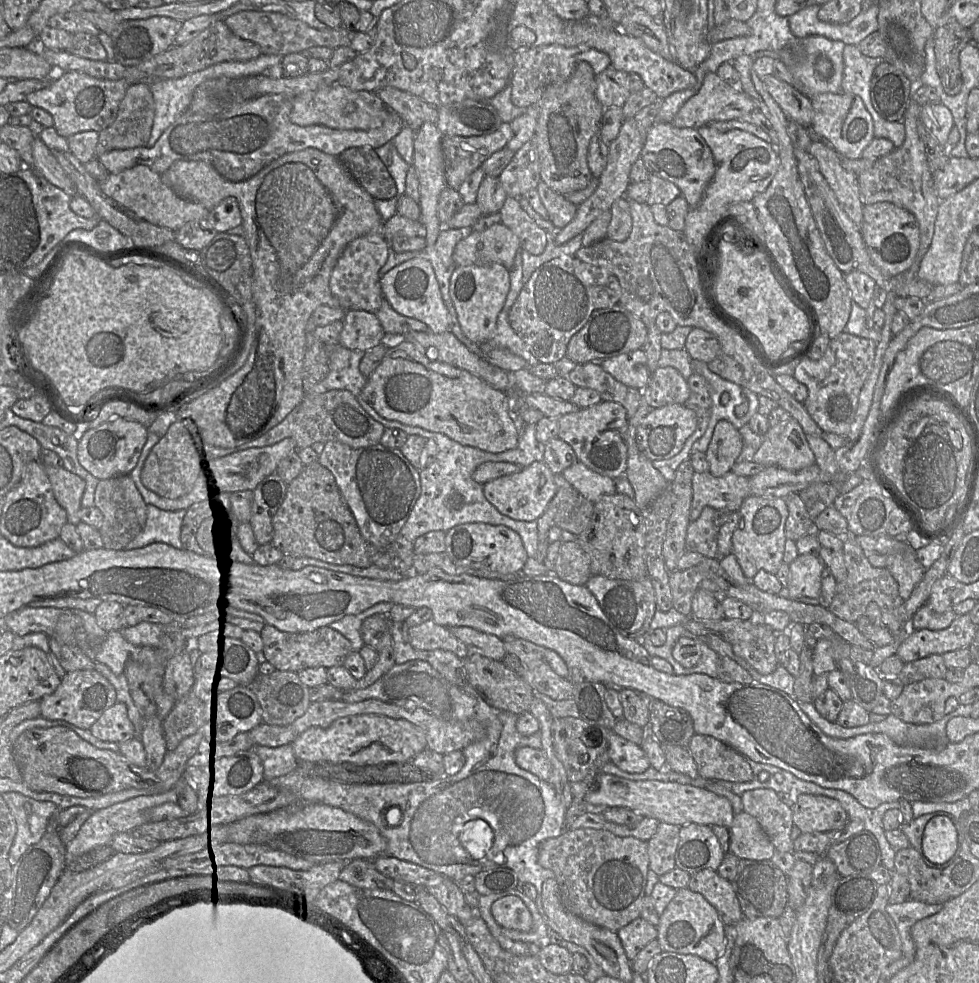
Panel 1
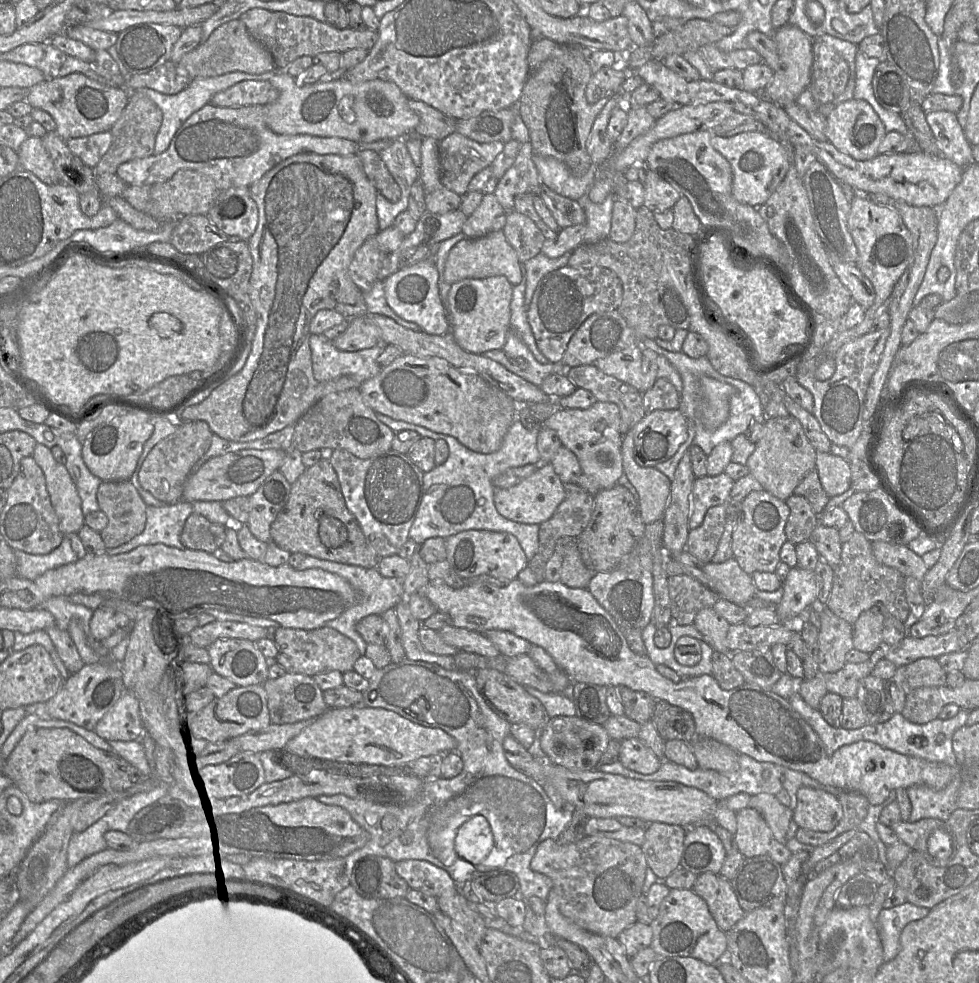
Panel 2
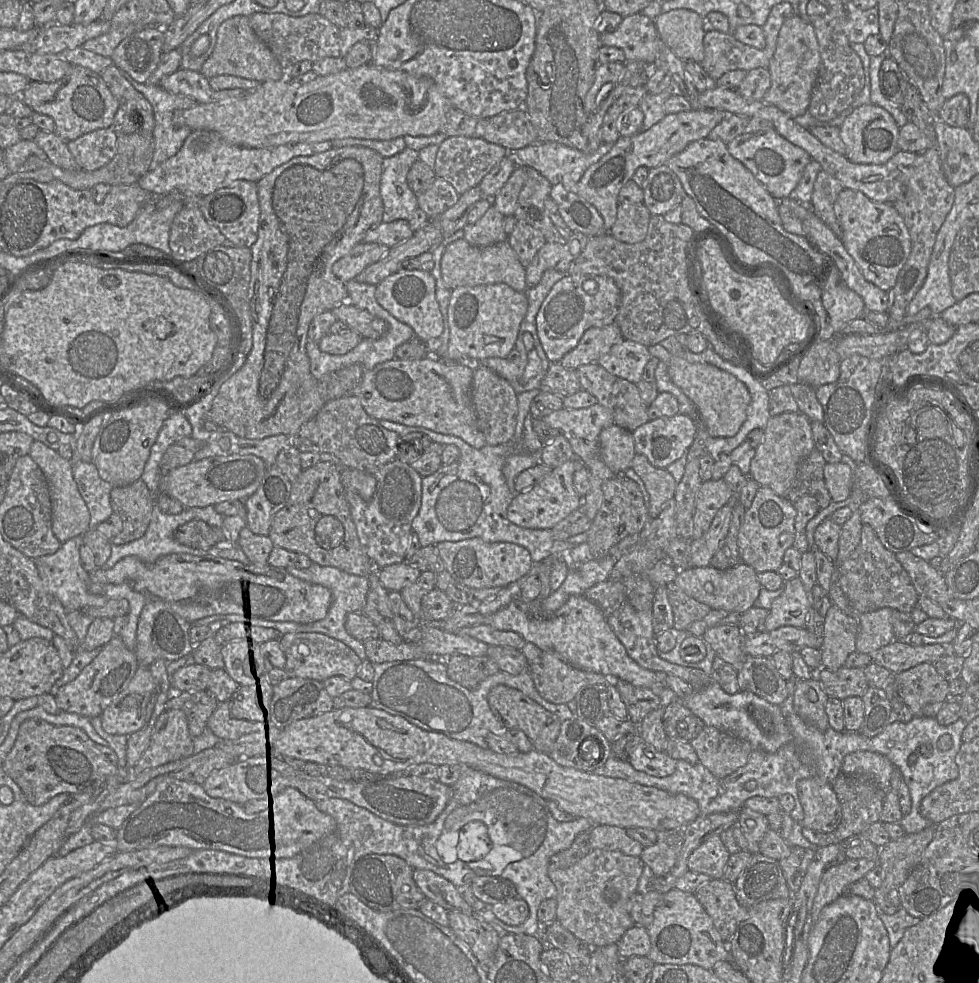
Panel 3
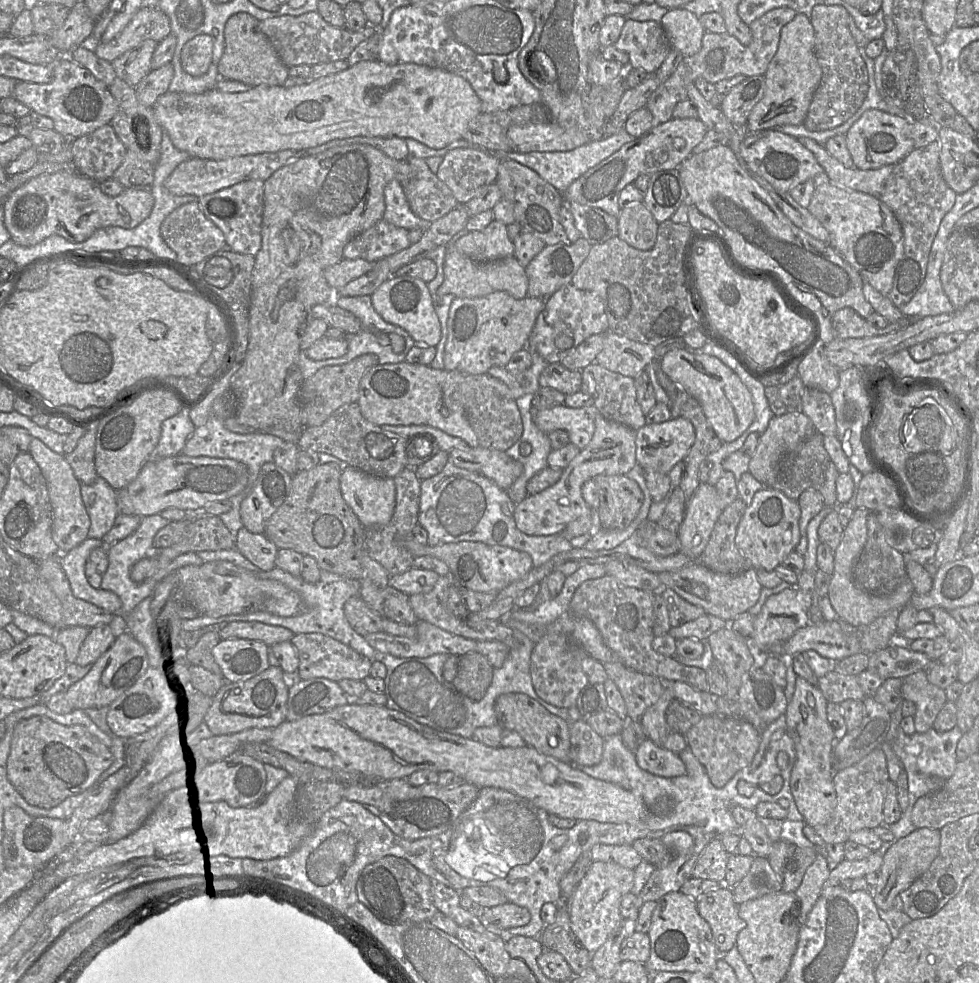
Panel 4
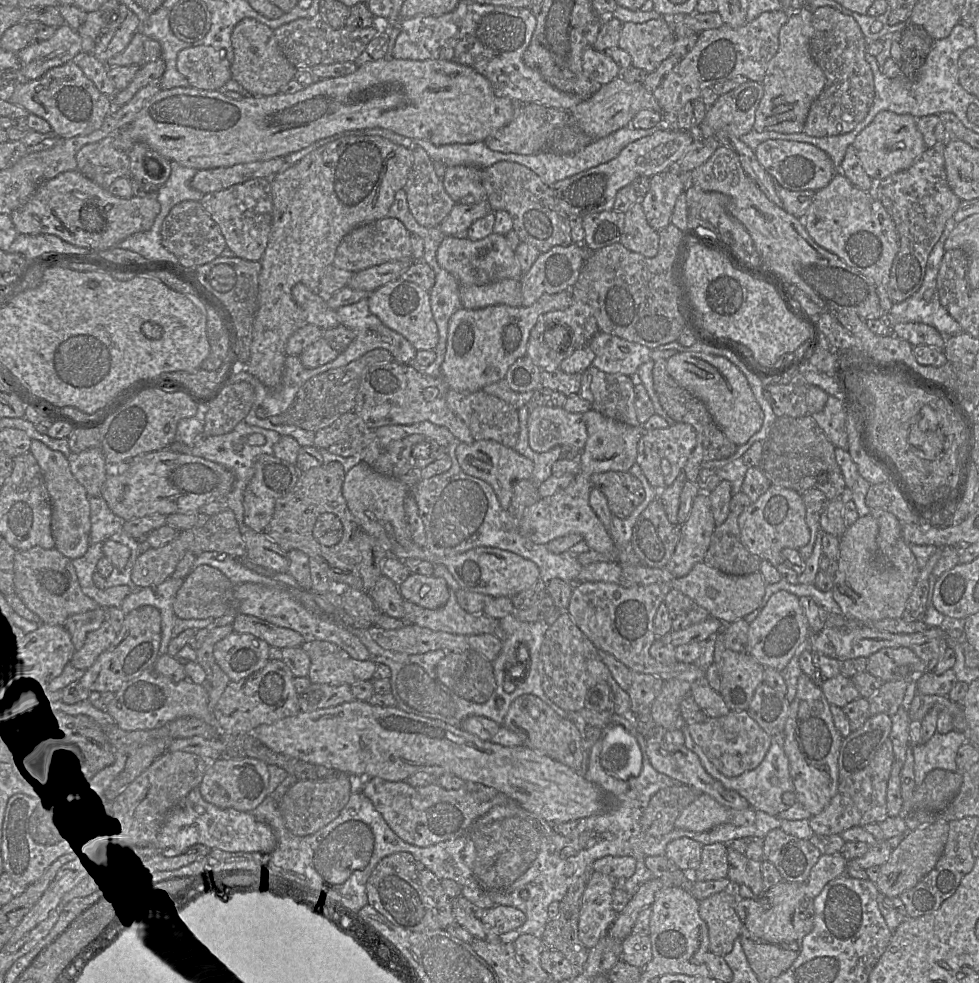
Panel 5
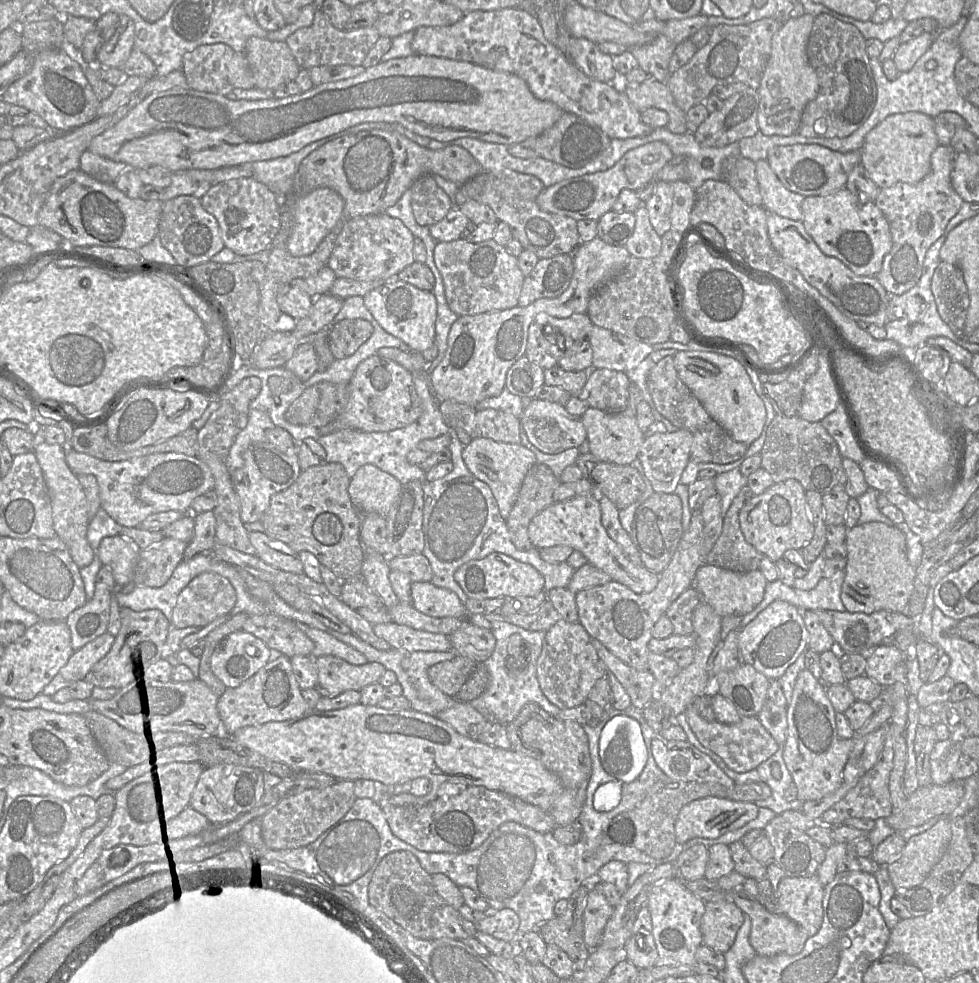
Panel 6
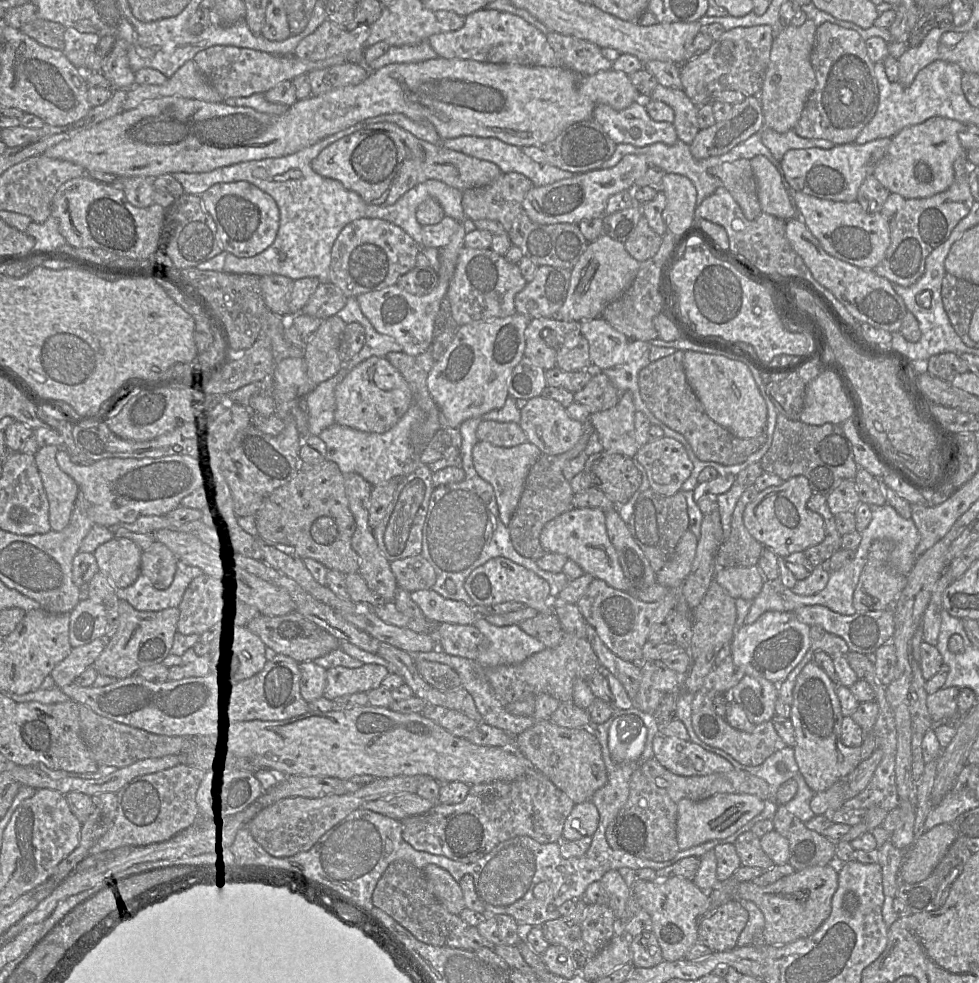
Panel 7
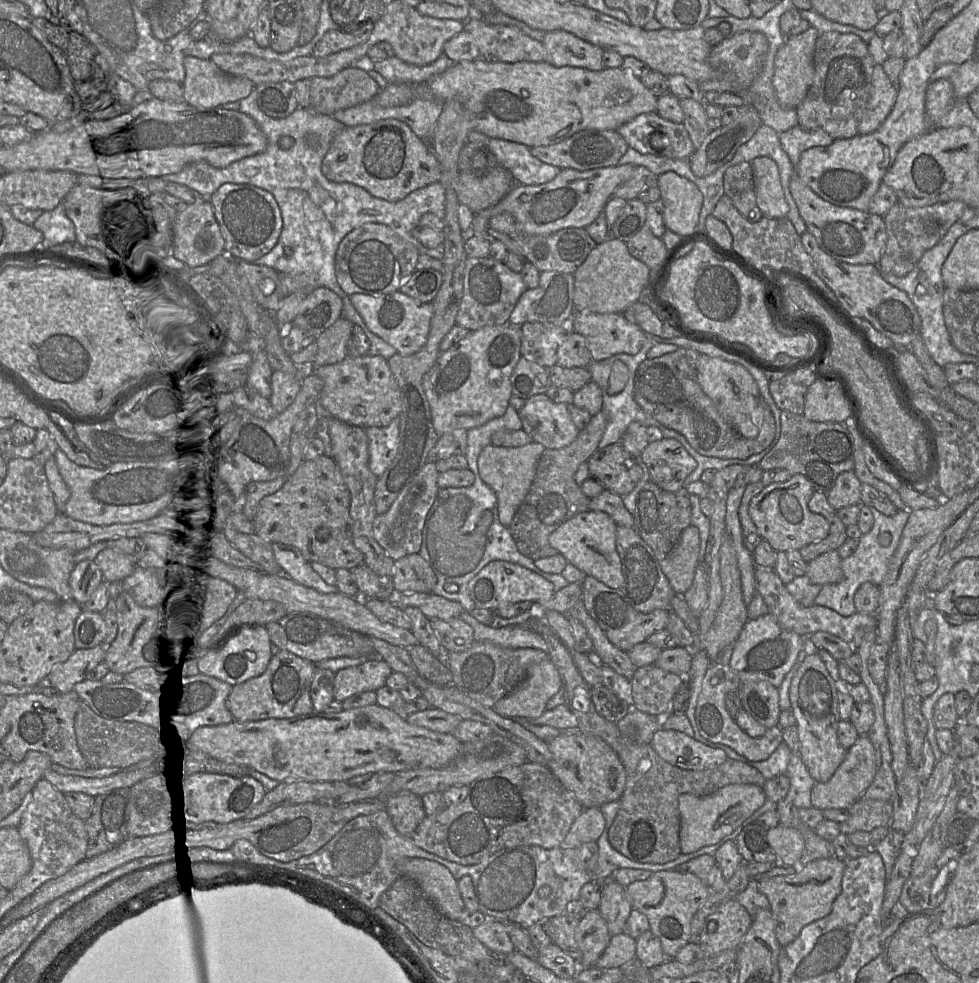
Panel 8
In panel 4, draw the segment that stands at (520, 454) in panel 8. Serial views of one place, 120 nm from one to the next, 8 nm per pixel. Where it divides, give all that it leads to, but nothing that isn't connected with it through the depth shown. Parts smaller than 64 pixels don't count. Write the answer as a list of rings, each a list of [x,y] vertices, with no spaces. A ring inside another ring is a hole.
[[[478,446],[469,450],[454,448],[449,452],[453,464],[459,468],[483,475],[508,491],[524,470],[523,465],[506,452]]]

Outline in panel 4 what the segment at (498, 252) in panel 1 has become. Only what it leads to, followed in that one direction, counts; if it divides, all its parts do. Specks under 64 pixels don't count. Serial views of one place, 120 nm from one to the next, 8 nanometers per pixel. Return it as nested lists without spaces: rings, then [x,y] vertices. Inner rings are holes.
[[[446,245],[444,281],[438,289],[440,296],[453,294],[455,298],[479,298],[494,292],[504,291],[515,299],[528,296],[526,269],[515,256],[490,262],[476,262],[464,256],[452,245]]]

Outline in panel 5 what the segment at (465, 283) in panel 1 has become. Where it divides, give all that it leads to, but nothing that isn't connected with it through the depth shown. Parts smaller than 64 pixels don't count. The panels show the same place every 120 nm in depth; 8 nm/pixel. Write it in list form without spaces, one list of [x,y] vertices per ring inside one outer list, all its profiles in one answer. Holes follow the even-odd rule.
[[[572,288],[556,293],[543,294],[528,307],[505,304],[480,309],[462,307],[449,320],[447,350],[441,365],[441,377],[451,390],[475,392],[505,378],[508,368],[526,355],[530,332],[538,318],[555,310],[565,310],[573,302]]]

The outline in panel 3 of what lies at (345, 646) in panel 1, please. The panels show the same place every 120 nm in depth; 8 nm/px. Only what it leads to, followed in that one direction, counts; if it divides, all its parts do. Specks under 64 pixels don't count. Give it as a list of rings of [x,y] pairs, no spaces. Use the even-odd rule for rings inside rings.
[[[318,632],[287,633],[280,639],[286,655],[285,670],[291,677],[315,679],[323,682],[333,676],[351,681],[357,676],[362,660],[345,643]]]

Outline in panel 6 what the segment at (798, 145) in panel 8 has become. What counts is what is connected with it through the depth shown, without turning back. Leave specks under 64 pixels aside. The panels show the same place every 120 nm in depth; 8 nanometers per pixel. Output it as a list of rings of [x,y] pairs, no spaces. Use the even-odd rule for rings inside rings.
[[[758,131],[754,136],[743,138],[738,141],[740,156],[748,158],[756,163],[766,160],[769,150],[777,146],[790,146],[794,144],[816,144],[812,137],[800,137],[795,133],[788,137],[778,135],[766,136]]]

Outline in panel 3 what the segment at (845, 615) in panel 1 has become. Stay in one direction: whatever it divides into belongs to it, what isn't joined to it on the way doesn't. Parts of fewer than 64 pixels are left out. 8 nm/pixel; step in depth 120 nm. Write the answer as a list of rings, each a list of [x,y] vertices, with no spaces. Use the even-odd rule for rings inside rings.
[[[863,523],[859,544],[838,567],[838,580],[853,615],[857,616],[884,607],[911,613],[919,596],[908,573],[896,559],[895,553],[887,550],[874,530]]]

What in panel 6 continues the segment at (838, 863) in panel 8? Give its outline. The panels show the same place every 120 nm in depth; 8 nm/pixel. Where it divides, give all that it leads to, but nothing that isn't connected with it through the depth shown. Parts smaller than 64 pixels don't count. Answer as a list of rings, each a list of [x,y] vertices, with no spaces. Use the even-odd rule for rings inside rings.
[[[817,875],[784,877],[775,891],[776,904],[769,903],[765,896],[752,896],[741,889],[726,891],[716,881],[706,878],[681,880],[689,891],[704,902],[725,900],[734,903],[751,920],[749,941],[757,955],[772,957],[780,954],[799,954],[808,938],[814,936],[823,922],[824,885]]]

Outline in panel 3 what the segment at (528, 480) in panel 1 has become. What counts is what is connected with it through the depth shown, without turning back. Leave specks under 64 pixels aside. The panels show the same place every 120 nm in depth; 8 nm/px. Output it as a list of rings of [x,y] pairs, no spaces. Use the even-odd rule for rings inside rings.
[[[575,457],[553,468],[550,474],[531,489],[517,493],[508,507],[508,520],[522,528],[551,530],[557,523],[582,505],[583,498],[573,486],[573,476],[576,469],[577,458]]]

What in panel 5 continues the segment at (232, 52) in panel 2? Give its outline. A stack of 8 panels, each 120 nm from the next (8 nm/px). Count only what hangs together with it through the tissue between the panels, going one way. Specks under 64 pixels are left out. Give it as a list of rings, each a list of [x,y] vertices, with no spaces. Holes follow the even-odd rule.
[[[244,18],[234,27],[231,34],[234,58],[231,61],[232,79],[250,95],[270,96],[294,79],[297,68],[285,57],[277,43],[274,30],[252,19]]]

